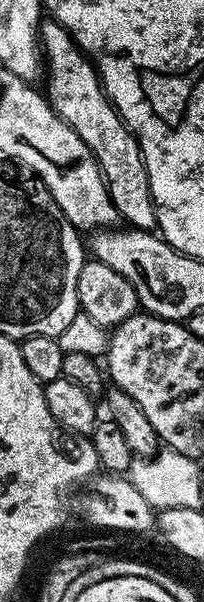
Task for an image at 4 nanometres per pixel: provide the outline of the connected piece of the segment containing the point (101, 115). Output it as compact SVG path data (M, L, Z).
M43 18L38 25L38 46L44 56L44 94L50 108L88 145L94 160L100 165L106 188L110 190L112 201L125 203L153 204L154 198L148 185L148 173L144 165L138 139L130 132L130 126L120 117L114 102L106 96L98 68L76 45L76 41L56 20Z

